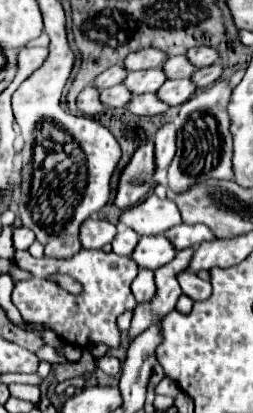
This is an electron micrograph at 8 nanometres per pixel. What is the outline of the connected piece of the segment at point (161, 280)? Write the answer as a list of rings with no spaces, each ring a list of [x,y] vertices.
[[[186,248],[182,252],[176,254],[176,258],[168,264],[164,264],[162,268],[154,270],[154,278],[156,278],[156,294],[150,302],[138,304],[134,308],[134,316],[132,316],[132,324],[128,330],[128,340],[132,342],[138,334],[142,334],[144,330],[148,330],[150,326],[154,326],[158,320],[162,320],[170,310],[174,310],[178,296],[182,294],[176,274],[180,270],[186,270],[190,260],[192,260],[194,248]]]

